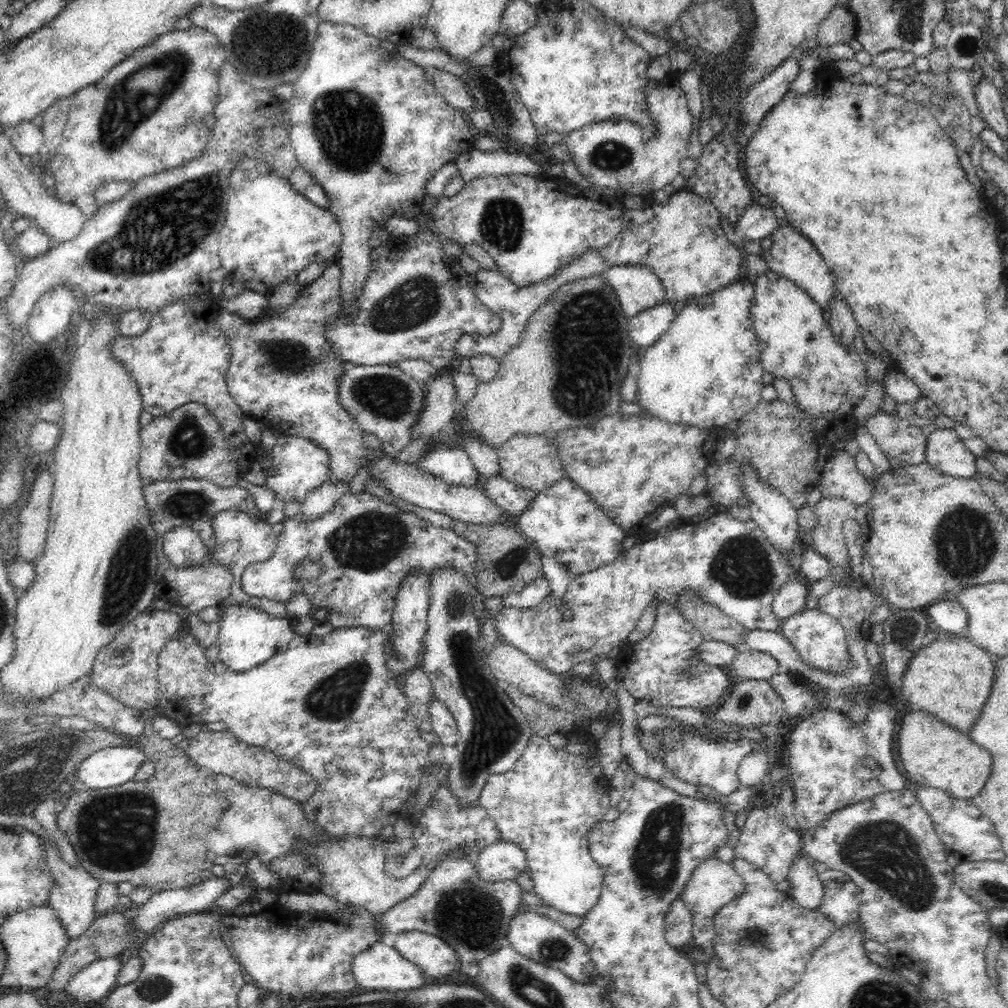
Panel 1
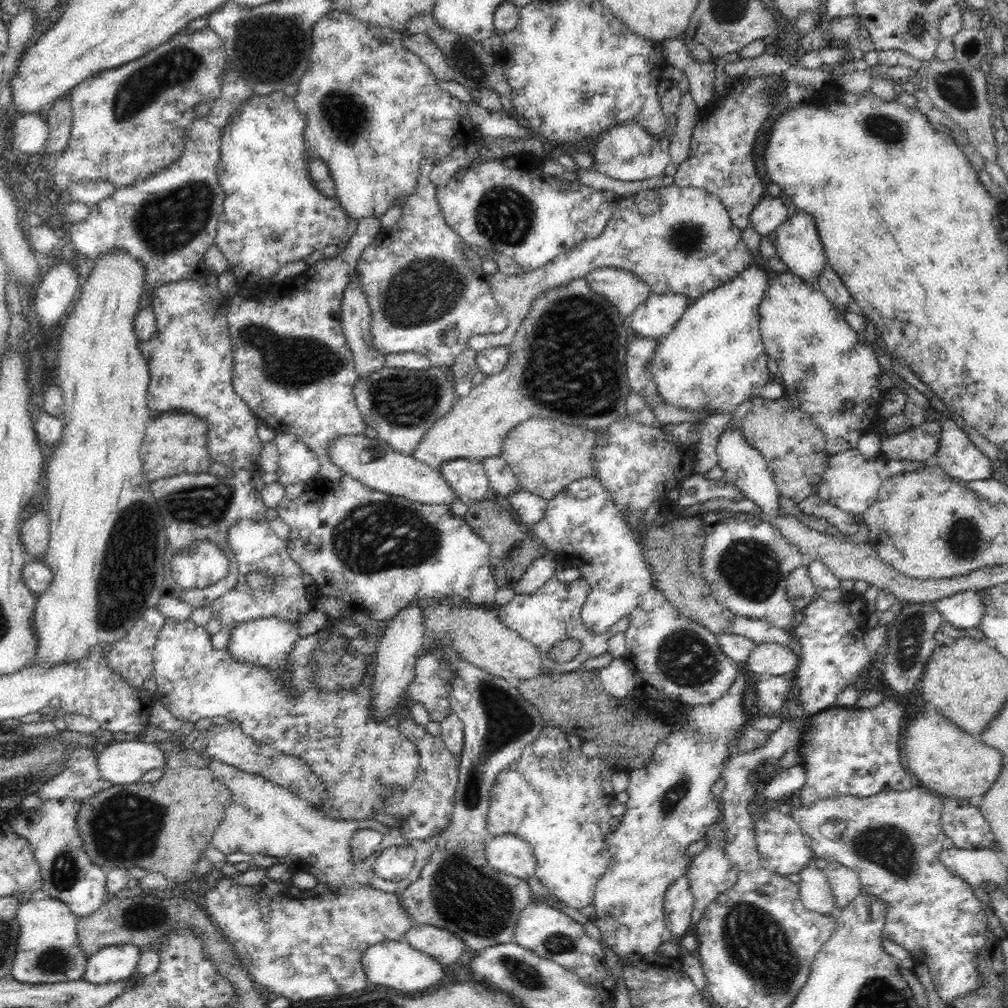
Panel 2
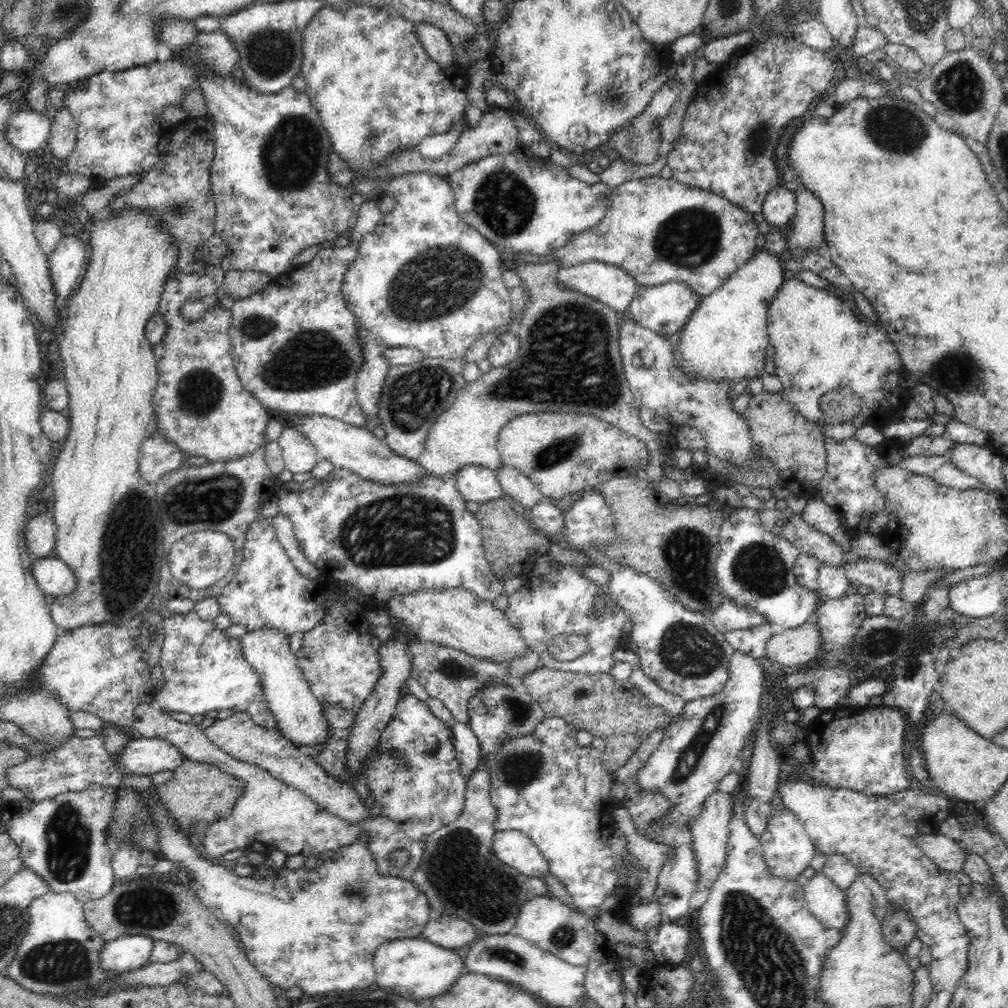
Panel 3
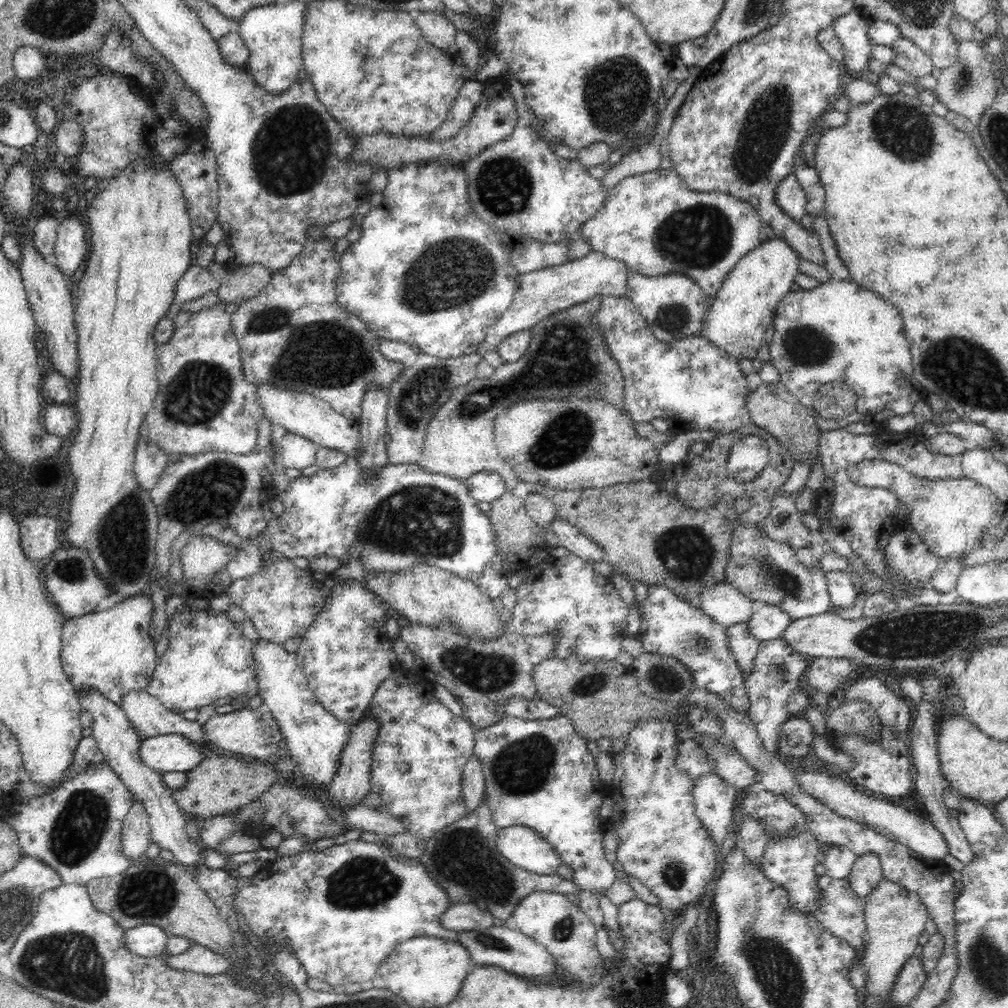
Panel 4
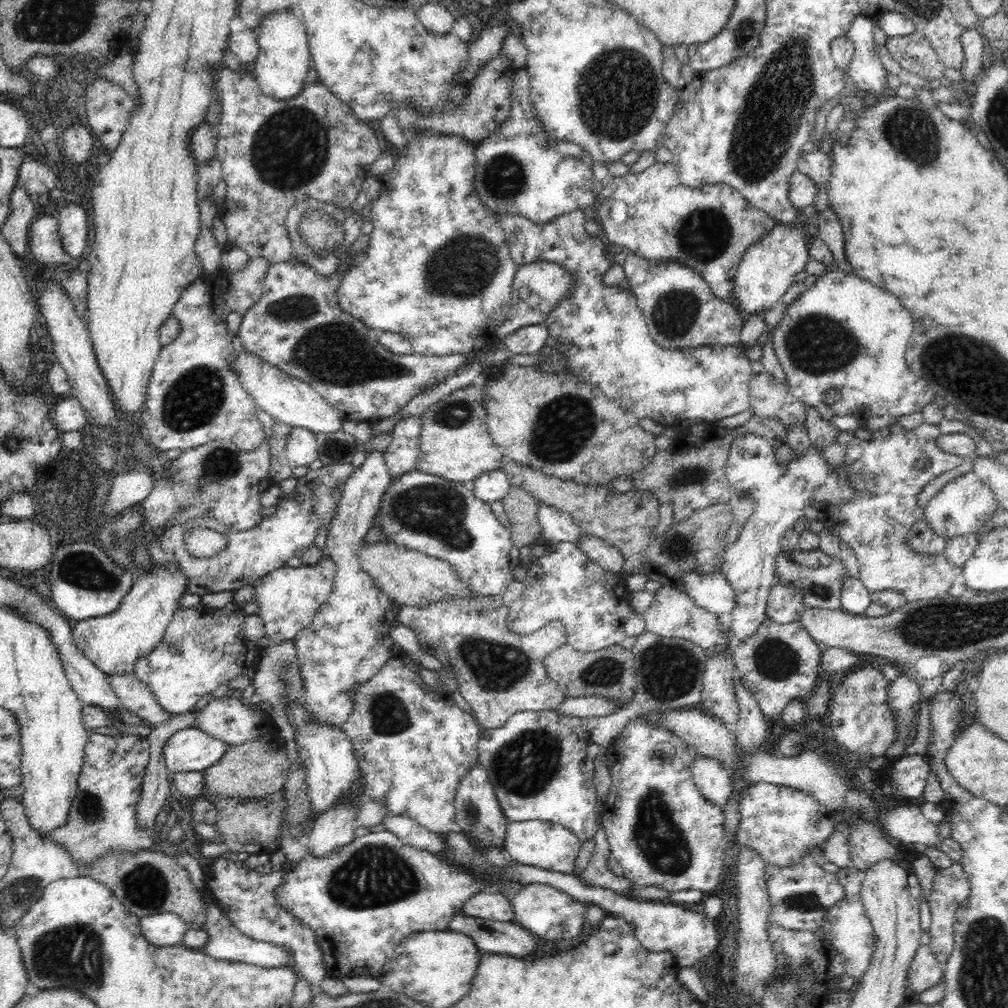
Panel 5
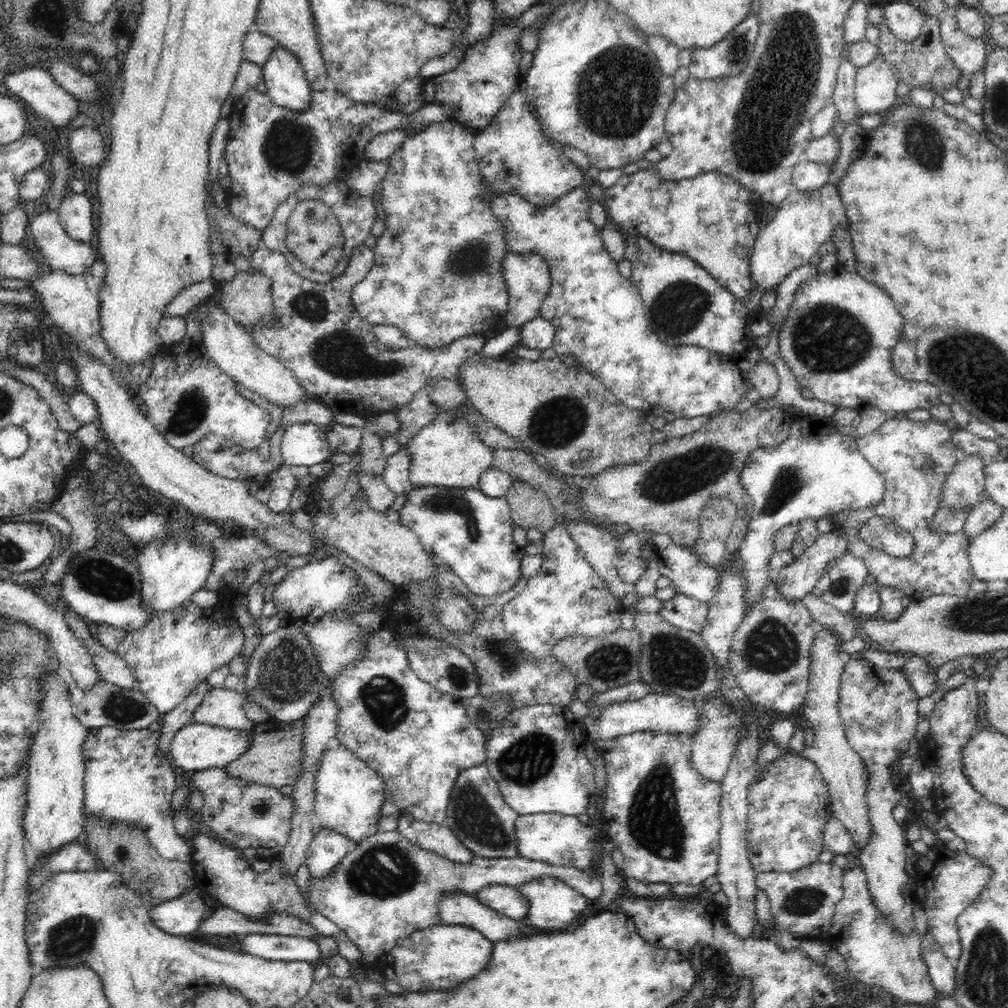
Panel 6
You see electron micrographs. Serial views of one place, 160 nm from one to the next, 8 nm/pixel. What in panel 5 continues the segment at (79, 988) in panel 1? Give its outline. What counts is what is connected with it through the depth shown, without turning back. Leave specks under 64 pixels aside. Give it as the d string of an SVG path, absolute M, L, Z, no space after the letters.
M171 912L139 917L139 927L144 938L154 946L176 946L182 942L190 926Z

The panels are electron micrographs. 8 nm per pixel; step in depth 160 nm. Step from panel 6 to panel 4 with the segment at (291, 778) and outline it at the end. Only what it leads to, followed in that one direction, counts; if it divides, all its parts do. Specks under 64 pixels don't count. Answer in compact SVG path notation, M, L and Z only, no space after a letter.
M219 752L212 757L206 757L200 766L188 771L184 787L174 791L172 797L187 817L201 822L232 810L236 811L260 798L279 778L275 766L262 763L253 757L232 756Z

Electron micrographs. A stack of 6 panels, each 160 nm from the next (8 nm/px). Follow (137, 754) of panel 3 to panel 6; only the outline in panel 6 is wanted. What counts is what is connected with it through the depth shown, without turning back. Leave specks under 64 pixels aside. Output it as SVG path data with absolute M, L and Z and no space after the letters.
M194 722L189 726L184 726L174 736L171 743L170 756L176 768L184 771L200 771L212 768L222 769L230 762L234 762L247 752L248 746L252 744L254 737L253 730L236 731L223 727L210 726Z

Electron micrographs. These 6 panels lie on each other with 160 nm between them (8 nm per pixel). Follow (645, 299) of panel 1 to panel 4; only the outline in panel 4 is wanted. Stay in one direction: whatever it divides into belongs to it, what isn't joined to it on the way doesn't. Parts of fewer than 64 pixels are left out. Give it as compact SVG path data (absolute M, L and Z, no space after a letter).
M598 252L578 255L577 259L559 266L519 274L517 292L511 308L487 330L485 339L475 353L483 357L488 350L497 348L511 334L530 330L550 314L568 310L570 306L576 306L575 304L590 300L592 297L625 296L629 274L630 271L624 263Z

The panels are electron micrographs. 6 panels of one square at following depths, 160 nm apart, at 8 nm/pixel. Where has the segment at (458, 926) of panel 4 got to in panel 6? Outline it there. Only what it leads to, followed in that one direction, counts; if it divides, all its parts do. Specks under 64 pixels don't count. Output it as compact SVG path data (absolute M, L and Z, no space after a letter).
M503 884L484 886L475 893L475 897L479 899L480 904L510 919L520 920L527 916L528 899L516 886L504 886Z

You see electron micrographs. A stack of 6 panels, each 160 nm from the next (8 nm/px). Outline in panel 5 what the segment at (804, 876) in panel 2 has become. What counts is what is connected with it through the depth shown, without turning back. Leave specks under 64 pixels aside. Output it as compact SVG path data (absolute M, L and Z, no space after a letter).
M853 867L839 869L835 874L838 877L838 882L844 887L845 895L840 902L832 906L832 910L828 910L821 929L832 946L845 958L844 968L847 974L860 980L870 964L875 945L874 929L865 913L861 899L861 888L865 874Z

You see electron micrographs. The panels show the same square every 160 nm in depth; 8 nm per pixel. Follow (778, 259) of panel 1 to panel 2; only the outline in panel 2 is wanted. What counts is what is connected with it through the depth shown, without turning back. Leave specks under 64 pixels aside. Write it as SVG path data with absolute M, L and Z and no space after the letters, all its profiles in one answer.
M796 210L796 213L778 226L775 232L776 257L786 265L787 273L791 273L810 285L817 284L825 270L827 259L814 217L801 210Z

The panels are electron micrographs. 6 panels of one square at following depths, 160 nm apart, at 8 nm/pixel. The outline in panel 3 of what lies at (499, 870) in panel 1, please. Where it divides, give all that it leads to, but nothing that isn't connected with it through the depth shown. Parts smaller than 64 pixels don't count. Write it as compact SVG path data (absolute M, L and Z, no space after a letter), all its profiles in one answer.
M518 830L496 831L492 843L498 861L527 878L543 878L549 865L540 849Z

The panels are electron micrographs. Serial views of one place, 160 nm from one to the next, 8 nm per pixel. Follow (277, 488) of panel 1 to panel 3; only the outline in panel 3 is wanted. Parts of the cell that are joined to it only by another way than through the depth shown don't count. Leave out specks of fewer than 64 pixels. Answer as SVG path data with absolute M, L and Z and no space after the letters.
M286 426L277 441L282 449L285 469L292 474L311 472L320 460L312 442L292 426Z

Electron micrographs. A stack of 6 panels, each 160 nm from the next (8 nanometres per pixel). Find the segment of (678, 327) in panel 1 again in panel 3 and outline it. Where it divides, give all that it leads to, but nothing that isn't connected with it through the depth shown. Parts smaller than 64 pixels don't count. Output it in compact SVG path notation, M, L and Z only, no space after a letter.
M760 250L720 288L703 297L674 341L675 358L683 372L690 372L687 376L691 378L707 378L716 383L761 377L769 344L768 308L784 284L784 276L781 255Z

